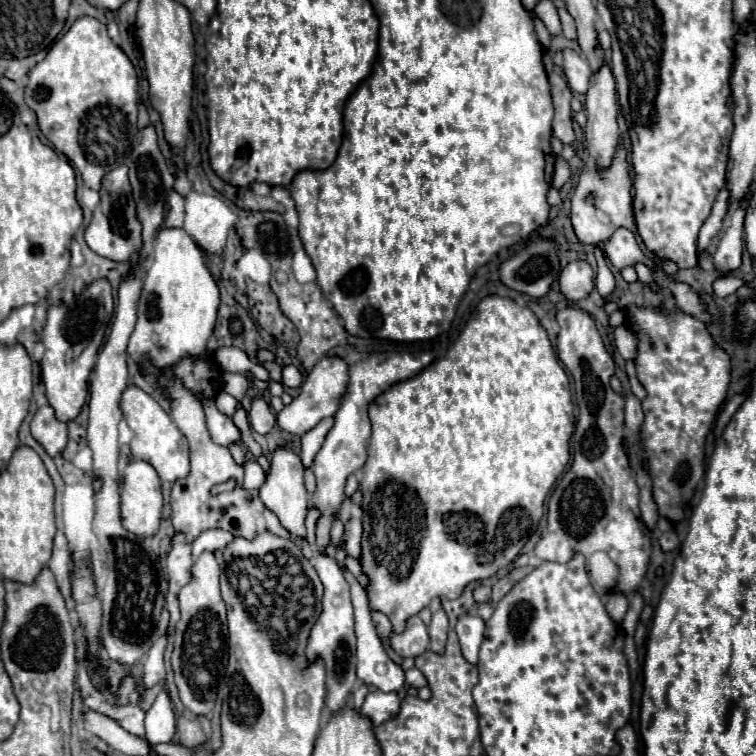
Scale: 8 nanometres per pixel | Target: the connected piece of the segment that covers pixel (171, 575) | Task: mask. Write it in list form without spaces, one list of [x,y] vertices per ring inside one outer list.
[[[174,535],[174,545],[172,551],[168,553],[168,579],[170,579],[170,589],[168,589],[168,609],[170,609],[170,627],[168,631],[174,631],[174,625],[180,617],[178,613],[178,591],[182,585],[186,585],[190,577],[190,567],[192,567],[192,553],[190,545],[184,541],[184,535]]]

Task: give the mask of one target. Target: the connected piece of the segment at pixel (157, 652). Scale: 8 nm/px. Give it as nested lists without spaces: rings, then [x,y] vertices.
[[[160,637],[160,639],[152,645],[148,657],[144,659],[144,675],[142,675],[142,687],[144,687],[144,689],[146,689],[146,687],[152,687],[152,685],[156,685],[156,683],[160,683],[160,681],[164,681],[164,677],[166,677],[164,659],[162,659],[164,649],[166,649],[166,637]]]

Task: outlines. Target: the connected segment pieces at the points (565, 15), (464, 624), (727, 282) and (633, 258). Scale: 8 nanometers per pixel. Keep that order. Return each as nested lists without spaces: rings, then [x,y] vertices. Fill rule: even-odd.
[[[560,7],[560,9],[558,9],[558,15],[560,15],[560,21],[562,21],[564,37],[566,37],[566,39],[576,39],[576,25],[574,25],[574,19],[572,19],[572,15],[568,13],[568,9],[566,9],[566,7]]]
[[[464,615],[458,619],[456,633],[460,639],[460,649],[462,655],[468,663],[476,665],[478,663],[478,651],[484,639],[484,619],[474,617],[474,615]]]
[[[724,275],[716,279],[713,283],[713,291],[716,297],[724,298],[735,292],[741,286],[741,280],[733,278],[731,275]]]
[[[624,227],[616,229],[614,235],[604,243],[604,251],[606,251],[606,257],[612,261],[612,265],[616,269],[622,269],[626,265],[634,265],[638,261],[644,261],[648,267],[656,269],[656,265],[638,247],[634,235]]]

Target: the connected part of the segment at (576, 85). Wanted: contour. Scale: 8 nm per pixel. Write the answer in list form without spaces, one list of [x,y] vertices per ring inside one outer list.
[[[566,49],[564,51],[564,73],[568,79],[568,85],[572,91],[576,93],[586,93],[590,87],[590,65],[584,57],[580,57],[578,53]]]

